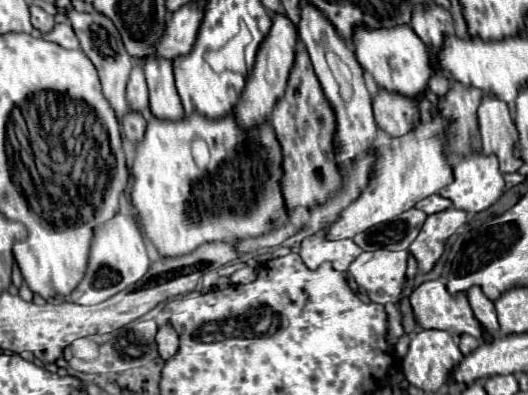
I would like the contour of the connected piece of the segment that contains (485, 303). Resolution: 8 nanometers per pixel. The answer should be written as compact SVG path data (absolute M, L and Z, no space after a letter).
M472 286L468 292L468 302L474 310L474 316L480 320L482 328L484 328L484 340L490 340L492 334L498 332L498 318L496 318L496 310L494 310L494 302L482 292L480 286Z

